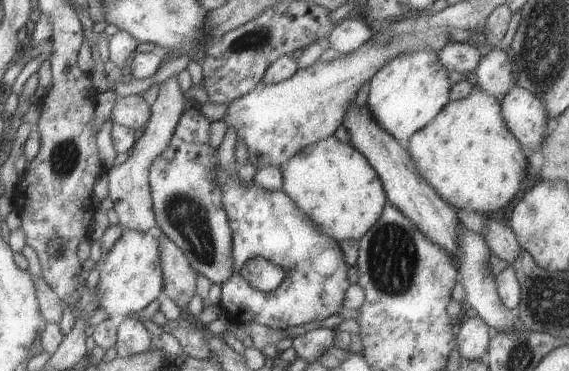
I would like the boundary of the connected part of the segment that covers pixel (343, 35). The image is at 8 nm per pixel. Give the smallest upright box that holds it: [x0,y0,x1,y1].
[328,19,375,53]

